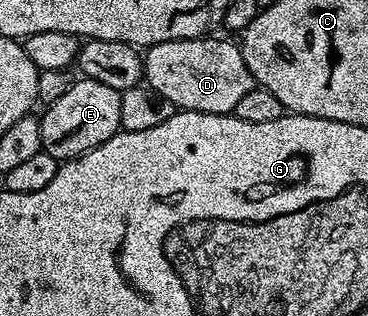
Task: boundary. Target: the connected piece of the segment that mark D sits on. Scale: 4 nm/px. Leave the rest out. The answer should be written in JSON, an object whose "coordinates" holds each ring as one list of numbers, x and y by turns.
{"coordinates":[[216,35,202,36,200,40,168,40,148,45,144,53,144,83,154,88,163,98,171,98,178,110,187,112,210,112,216,116,236,113,243,94,255,87,251,70,247,70,247,62,243,62,240,43,229,40,216,40]]}

